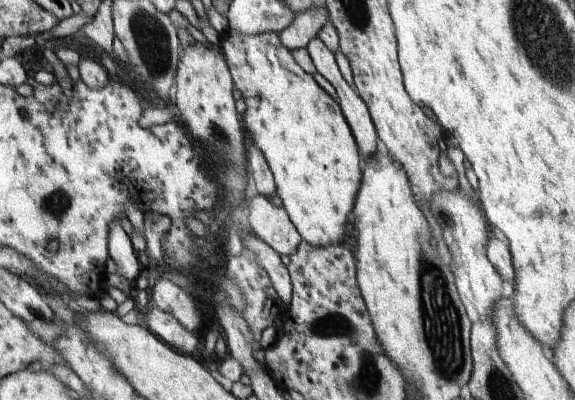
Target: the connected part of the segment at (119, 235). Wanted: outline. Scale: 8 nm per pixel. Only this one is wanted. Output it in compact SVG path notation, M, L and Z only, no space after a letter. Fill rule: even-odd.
M119 220L109 226L109 238L107 242L109 256L116 263L116 274L124 276L128 282L134 282L143 274L142 264L138 254L133 248L130 237L126 234Z

